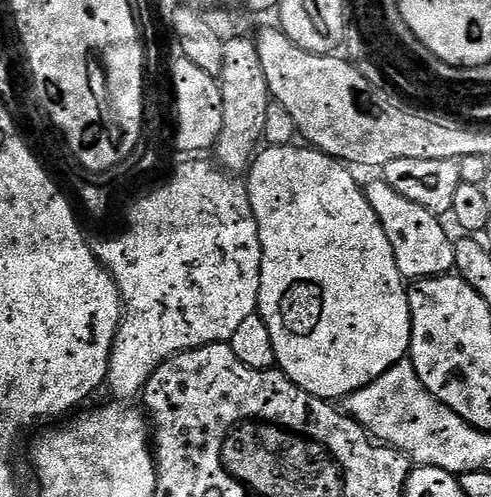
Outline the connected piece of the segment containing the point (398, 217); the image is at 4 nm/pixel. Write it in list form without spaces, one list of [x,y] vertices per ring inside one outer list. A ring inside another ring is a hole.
[[[383,179],[367,182],[366,192],[370,199],[370,207],[378,215],[382,223],[382,231],[386,231],[386,239],[390,239],[390,247],[394,247],[394,259],[398,263],[398,271],[405,279],[421,277],[442,277],[451,274],[456,267],[453,238],[448,238],[439,216],[426,207],[418,207],[418,203],[410,203],[390,187]]]

